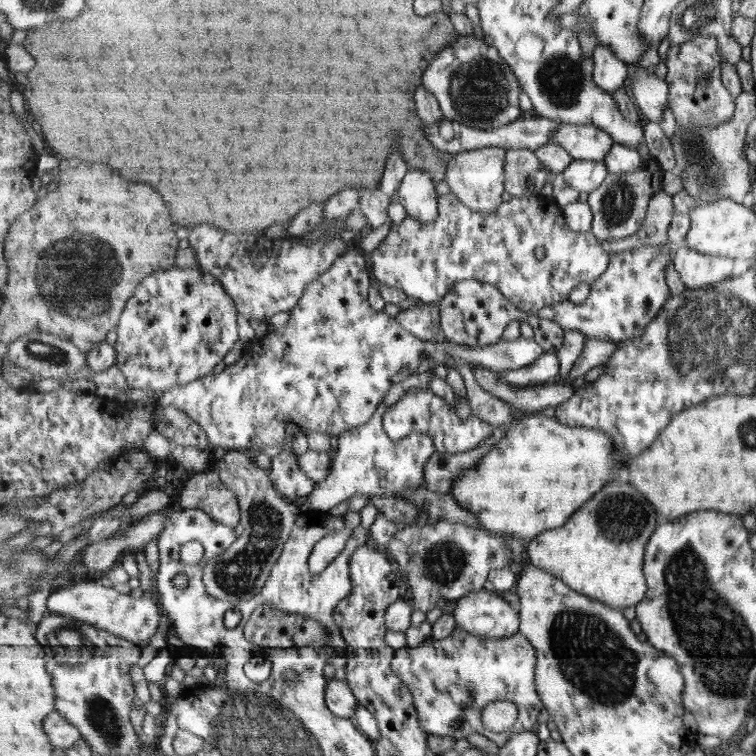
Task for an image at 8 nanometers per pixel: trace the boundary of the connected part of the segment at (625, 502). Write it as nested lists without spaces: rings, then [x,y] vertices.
[[[607,483],[589,502],[586,502],[566,525],[544,530],[528,544],[530,562],[541,570],[555,575],[573,590],[598,599],[611,607],[623,609],[637,606],[646,598],[649,585],[644,571],[648,542],[657,530],[657,516],[653,504],[631,484]]]

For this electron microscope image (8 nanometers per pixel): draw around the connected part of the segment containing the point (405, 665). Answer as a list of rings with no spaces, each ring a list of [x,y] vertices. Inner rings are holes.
[[[457,624],[454,633],[443,640],[431,638],[418,647],[399,646],[393,670],[403,679],[403,686],[409,686],[419,722],[429,734],[465,740],[469,734],[477,732],[500,749],[514,735],[534,730],[537,716],[544,709],[536,683],[538,652],[520,632],[517,636],[489,640],[476,637]],[[498,701],[510,701],[519,706],[521,714],[510,731],[493,732],[483,723],[483,710]],[[461,720],[463,723],[455,728]]]

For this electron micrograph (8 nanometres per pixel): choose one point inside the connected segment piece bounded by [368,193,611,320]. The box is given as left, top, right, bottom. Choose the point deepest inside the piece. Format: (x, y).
(425, 261)

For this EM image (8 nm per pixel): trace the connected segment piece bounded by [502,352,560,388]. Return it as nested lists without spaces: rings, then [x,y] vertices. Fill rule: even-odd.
[[[543,353],[532,365],[514,371],[503,371],[509,385],[529,387],[529,384],[553,383],[560,379],[560,360],[555,353]]]

